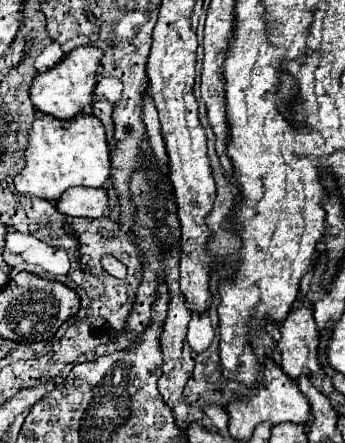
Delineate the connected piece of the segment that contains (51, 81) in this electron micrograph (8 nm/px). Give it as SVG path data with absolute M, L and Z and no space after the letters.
M80 46L72 54L68 54L60 64L56 64L52 70L38 74L30 86L30 98L36 110L50 114L58 120L72 120L78 114L82 114L86 108L90 108L94 98L94 86L98 82L102 56L104 52L96 46L88 46L88 48Z

